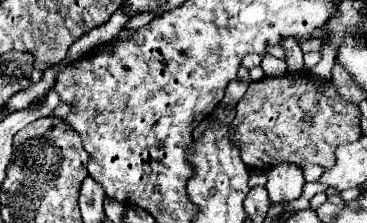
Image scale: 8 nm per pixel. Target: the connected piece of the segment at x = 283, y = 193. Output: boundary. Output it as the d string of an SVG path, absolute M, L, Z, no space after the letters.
M276 165L266 175L268 175L268 183L264 187L268 191L270 205L298 199L306 183L302 177L302 169L296 165Z

